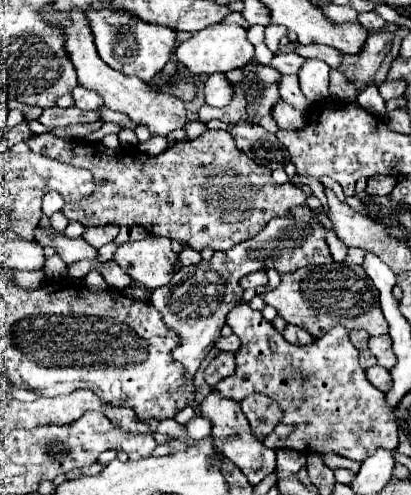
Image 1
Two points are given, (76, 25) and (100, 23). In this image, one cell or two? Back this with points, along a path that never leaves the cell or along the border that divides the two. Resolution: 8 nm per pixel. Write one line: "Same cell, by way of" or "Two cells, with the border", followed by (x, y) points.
Two cells, with the border (86, 15), (100, 58), (103, 58), (110, 68), (120, 71), (124, 76), (140, 78), (140, 80), (148, 83)

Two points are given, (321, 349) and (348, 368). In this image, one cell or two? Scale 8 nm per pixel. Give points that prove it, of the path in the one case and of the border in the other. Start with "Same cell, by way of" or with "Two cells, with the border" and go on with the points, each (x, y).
Same cell, by way of (338, 353)

